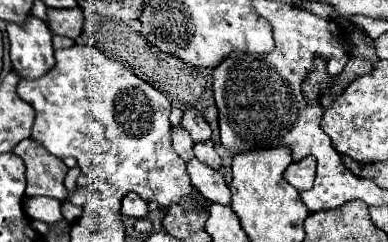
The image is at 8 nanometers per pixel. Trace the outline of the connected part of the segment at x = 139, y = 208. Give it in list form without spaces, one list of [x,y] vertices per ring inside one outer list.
[[[127,193],[121,201],[121,213],[127,215],[127,217],[135,217],[135,219],[141,219],[145,217],[149,211],[147,207],[147,201],[143,201],[139,195],[135,193]]]

